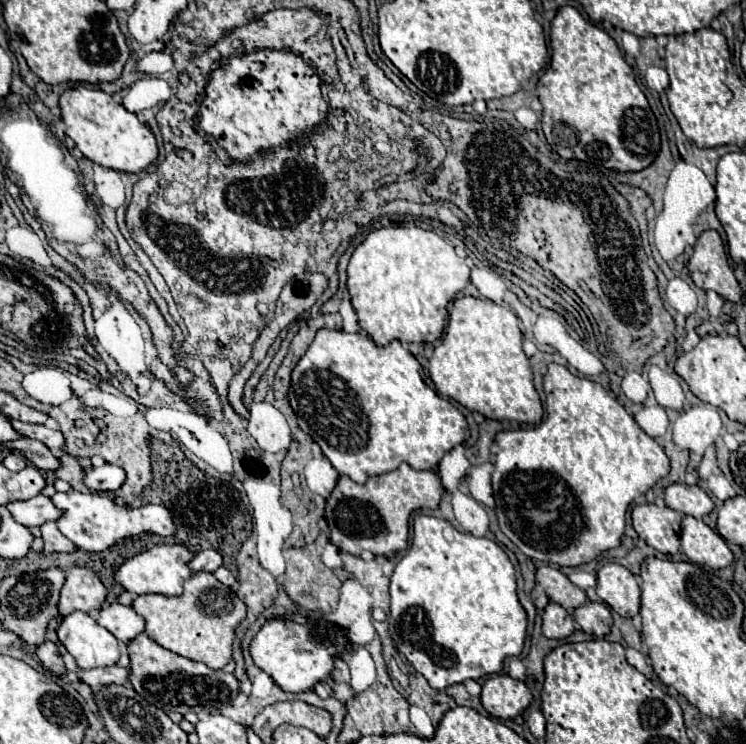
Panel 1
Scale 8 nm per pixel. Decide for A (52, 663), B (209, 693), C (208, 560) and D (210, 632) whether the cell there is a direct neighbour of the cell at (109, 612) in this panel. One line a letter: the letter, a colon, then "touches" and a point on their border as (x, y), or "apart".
A: apart
B: touches (133, 637)
C: apart
D: touches (140, 615)

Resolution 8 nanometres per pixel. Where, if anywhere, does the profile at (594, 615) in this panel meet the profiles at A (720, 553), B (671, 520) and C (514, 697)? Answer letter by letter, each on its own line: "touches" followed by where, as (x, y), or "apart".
A: apart
B: apart
C: apart

